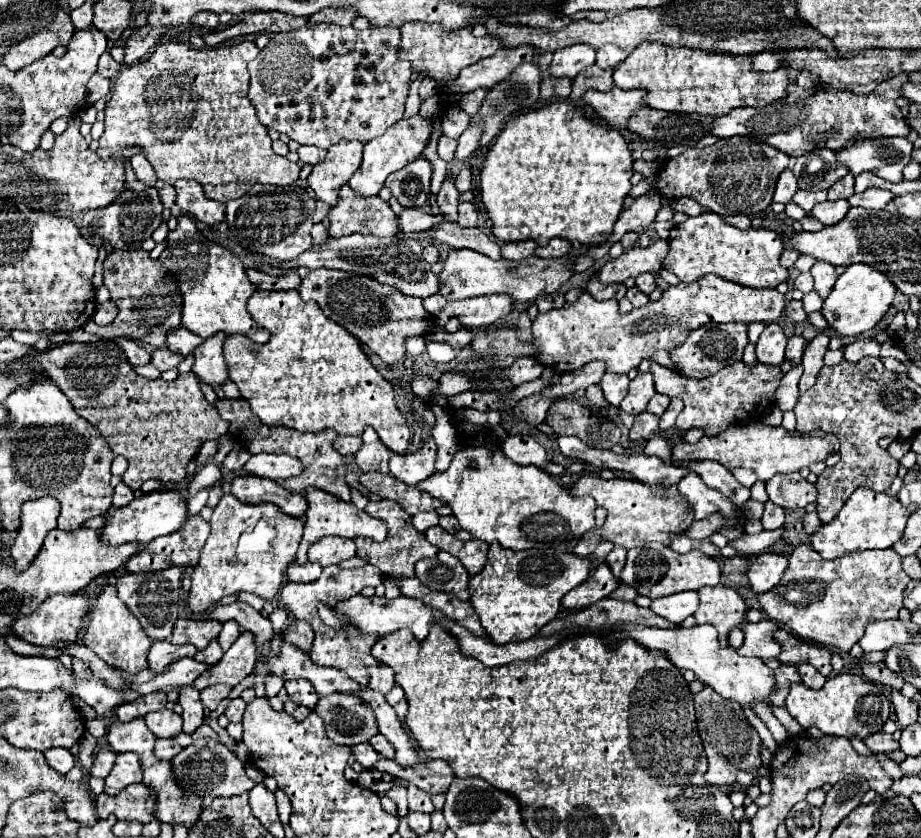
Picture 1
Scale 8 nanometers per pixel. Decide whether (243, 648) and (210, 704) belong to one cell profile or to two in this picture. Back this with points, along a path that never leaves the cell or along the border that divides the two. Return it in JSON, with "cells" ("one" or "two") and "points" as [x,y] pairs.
{"cells":"two","points":[[201,690],[205,689],[206,687],[211,687],[217,684],[226,684],[230,685],[230,687],[233,688]]}

